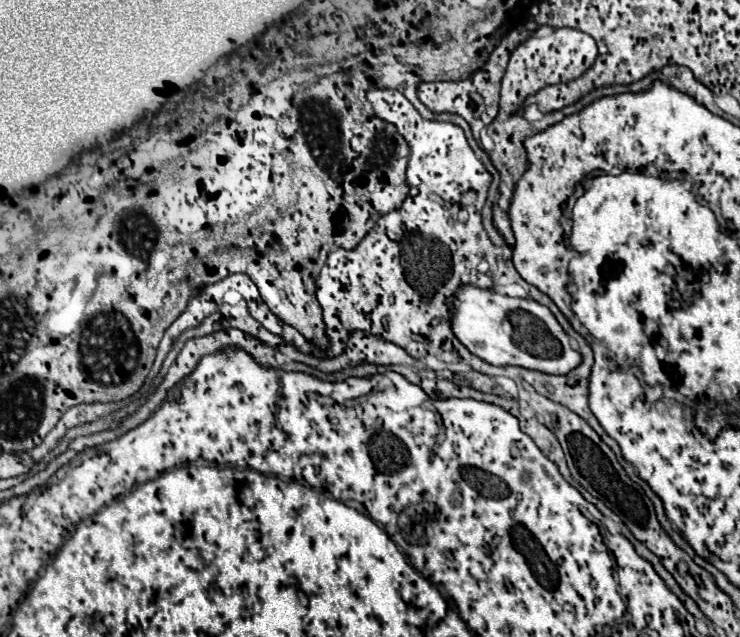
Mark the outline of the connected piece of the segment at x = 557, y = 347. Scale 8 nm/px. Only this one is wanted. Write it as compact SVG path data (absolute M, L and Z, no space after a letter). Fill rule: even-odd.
M466 285L458 291L460 305L452 307L454 335L470 353L490 365L516 365L548 375L566 375L580 365L580 351L572 349L570 337L552 311L534 299L514 299L488 289Z

